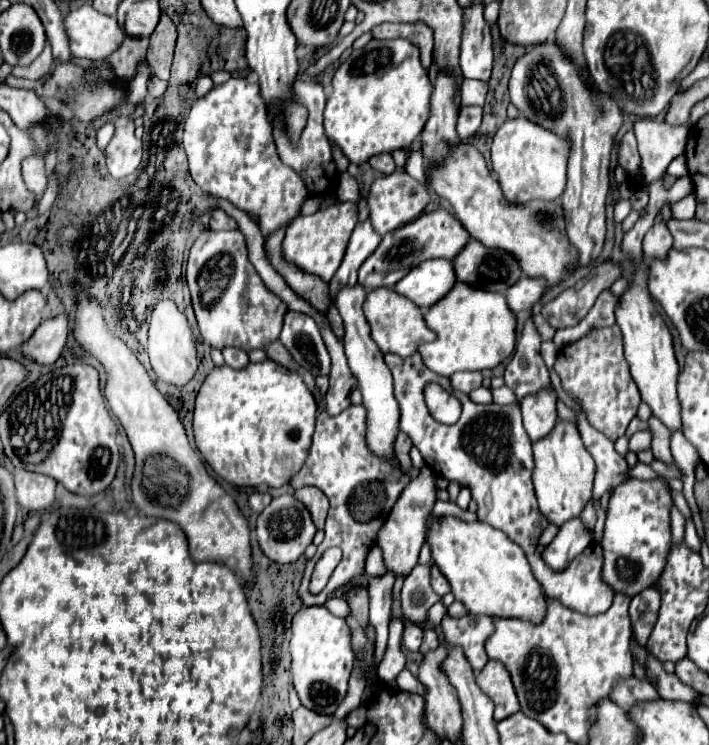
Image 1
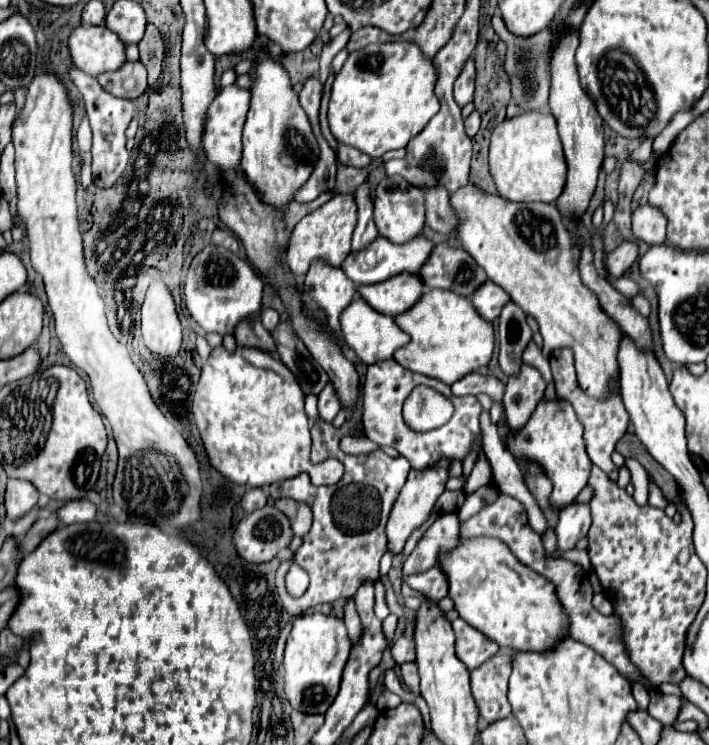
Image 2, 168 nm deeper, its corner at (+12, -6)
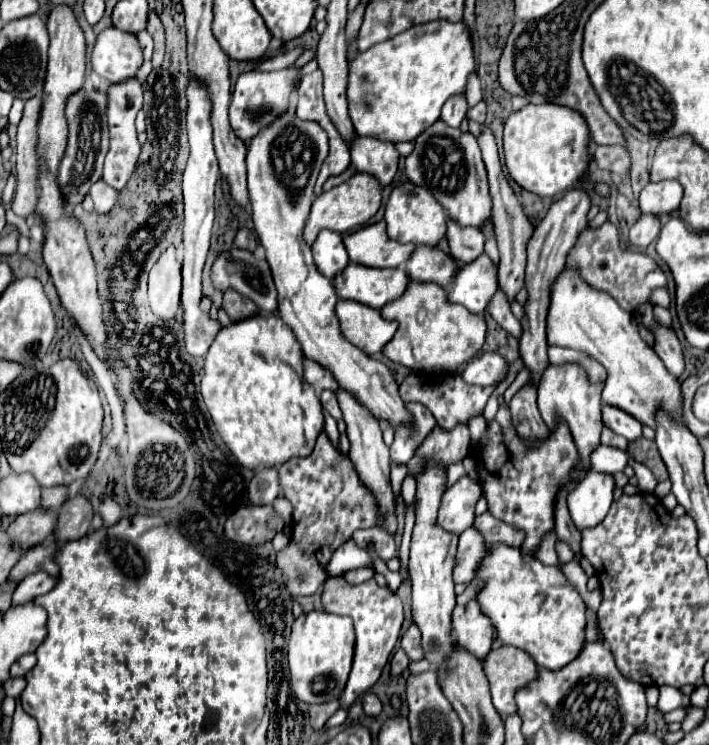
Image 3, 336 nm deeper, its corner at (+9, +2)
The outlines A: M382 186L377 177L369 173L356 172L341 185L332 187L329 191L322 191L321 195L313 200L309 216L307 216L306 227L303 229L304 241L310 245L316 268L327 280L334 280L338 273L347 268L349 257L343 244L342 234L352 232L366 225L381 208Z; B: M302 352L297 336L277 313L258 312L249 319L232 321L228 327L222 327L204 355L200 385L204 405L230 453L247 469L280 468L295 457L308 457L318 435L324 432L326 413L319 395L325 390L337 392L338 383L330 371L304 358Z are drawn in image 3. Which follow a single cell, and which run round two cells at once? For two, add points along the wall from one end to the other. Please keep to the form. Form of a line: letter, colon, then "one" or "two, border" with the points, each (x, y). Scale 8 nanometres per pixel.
A: two, border (341, 234), (331, 229), (322, 229), (310, 246)
B: two, border (304, 358), (303, 378), (318, 395)

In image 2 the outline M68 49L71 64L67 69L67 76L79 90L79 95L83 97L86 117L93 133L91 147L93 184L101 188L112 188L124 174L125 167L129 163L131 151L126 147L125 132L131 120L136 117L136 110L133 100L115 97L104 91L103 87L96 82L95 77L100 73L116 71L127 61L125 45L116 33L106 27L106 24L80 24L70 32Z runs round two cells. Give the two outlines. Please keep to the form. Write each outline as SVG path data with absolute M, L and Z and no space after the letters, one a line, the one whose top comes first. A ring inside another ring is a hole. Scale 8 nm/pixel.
M80 24L70 32L68 49L71 64L92 77L116 71L127 61L124 43L106 24Z
M70 64L67 69L67 76L70 77L70 81L74 83L74 86L79 90L79 95L83 97L86 106L86 117L89 120L89 125L93 133L93 143L91 147L93 184L101 188L112 188L112 186L118 182L119 177L124 174L125 167L128 166L131 156L131 151L126 147L127 138L125 132L131 120L136 117L134 101L115 97L111 95L111 93L104 91L103 87L96 82L95 77L88 75L88 73L84 73L84 71L78 70L74 64Z

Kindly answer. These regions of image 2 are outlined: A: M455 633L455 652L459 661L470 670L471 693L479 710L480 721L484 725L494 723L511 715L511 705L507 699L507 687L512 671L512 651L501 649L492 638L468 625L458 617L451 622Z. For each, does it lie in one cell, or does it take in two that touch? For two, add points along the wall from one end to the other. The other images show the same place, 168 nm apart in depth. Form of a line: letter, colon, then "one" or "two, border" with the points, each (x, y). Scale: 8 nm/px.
A: two, border (501, 649), (485, 660), (470, 671)

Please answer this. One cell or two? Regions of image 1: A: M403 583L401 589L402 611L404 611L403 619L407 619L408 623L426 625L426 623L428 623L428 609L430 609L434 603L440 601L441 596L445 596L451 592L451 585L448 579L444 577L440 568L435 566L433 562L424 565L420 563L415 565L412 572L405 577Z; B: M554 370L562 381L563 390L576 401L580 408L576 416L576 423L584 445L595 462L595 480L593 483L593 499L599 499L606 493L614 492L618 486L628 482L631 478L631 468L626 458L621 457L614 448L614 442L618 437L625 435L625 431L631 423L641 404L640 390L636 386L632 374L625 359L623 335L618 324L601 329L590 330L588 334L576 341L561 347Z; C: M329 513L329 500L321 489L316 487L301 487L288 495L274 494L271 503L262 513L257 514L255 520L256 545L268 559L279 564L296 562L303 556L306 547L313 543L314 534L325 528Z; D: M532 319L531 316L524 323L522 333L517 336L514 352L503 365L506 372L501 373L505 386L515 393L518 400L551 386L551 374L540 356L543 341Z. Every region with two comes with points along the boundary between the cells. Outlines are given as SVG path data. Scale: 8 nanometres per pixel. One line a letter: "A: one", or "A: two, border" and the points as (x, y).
A: two, border (433, 564), (430, 569), (430, 585), (440, 596)
B: two, border (573, 398), (580, 403), (587, 420), (613, 442)
C: two, border (292, 492), (308, 511), (316, 530)
D: one

